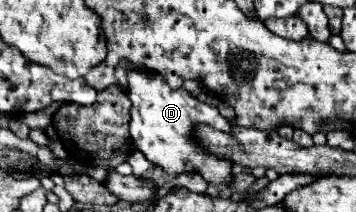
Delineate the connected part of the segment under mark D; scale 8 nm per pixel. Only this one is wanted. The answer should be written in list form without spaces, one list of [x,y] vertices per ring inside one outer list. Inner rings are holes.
[[[128,70],[128,98],[132,100],[130,108],[130,136],[134,146],[154,164],[162,166],[168,174],[182,174],[186,170],[198,170],[210,184],[222,184],[232,180],[232,162],[200,154],[192,138],[194,124],[210,124],[216,130],[230,132],[230,122],[210,104],[200,102],[196,96],[184,88],[170,88],[166,78],[154,70]]]

